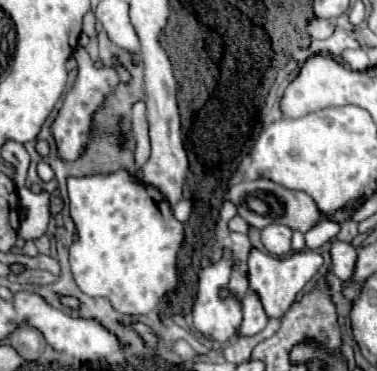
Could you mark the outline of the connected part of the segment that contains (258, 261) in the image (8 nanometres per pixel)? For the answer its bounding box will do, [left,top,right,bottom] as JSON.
[247,247,323,317]

